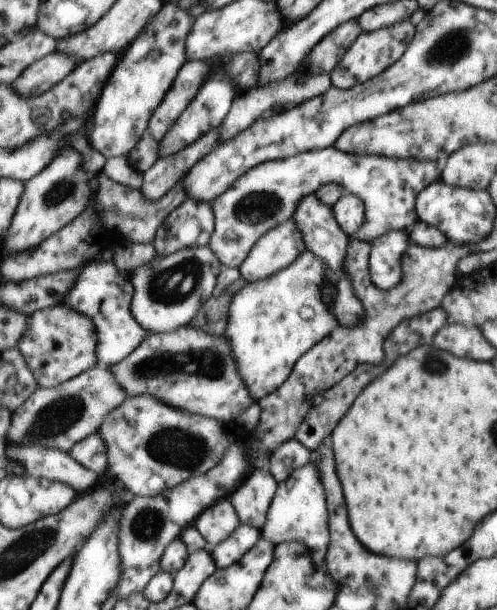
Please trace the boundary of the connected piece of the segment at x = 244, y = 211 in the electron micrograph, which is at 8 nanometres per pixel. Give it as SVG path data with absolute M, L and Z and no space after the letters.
M335 148L305 152L283 160L265 161L234 181L231 188L210 203L214 228L207 246L216 254L223 268L238 268L260 237L274 226L292 218L301 197L314 193L330 182L340 184L345 193L354 194L363 200L366 212L364 222L350 236L349 241L361 240L371 244L388 232L409 230L417 220L414 207L417 194L437 180L440 180L439 166L433 161L391 160L375 154L349 154L347 158L347 154Z

